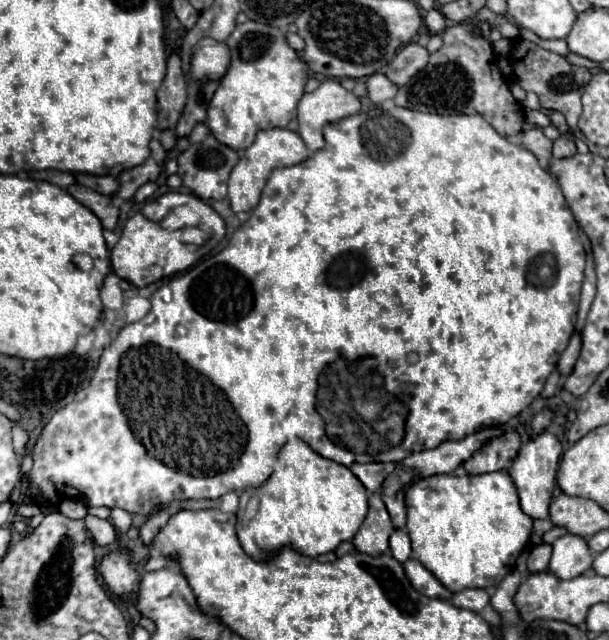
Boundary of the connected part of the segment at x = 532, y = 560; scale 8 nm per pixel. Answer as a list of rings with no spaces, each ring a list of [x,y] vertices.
[[[536,545],[532,551],[530,551],[530,557],[528,557],[528,571],[530,573],[540,573],[540,571],[546,571],[548,569],[548,563],[550,563],[550,553],[552,553],[552,547],[550,545]]]

